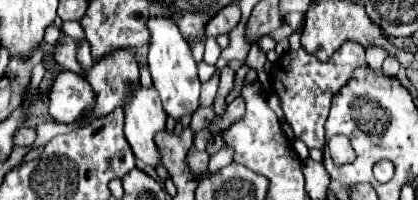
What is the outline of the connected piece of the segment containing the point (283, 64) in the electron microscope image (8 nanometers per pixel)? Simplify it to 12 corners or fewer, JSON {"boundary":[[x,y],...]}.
{"boundary":[[346,42],[328,62],[306,50],[272,66],[294,136],[324,148],[332,96],[364,64]]}

